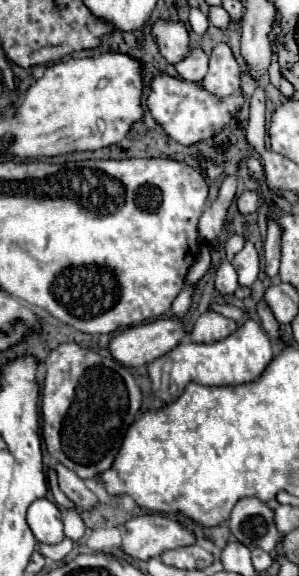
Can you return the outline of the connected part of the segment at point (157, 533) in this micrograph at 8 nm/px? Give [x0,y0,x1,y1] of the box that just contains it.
[121,514,197,560]

